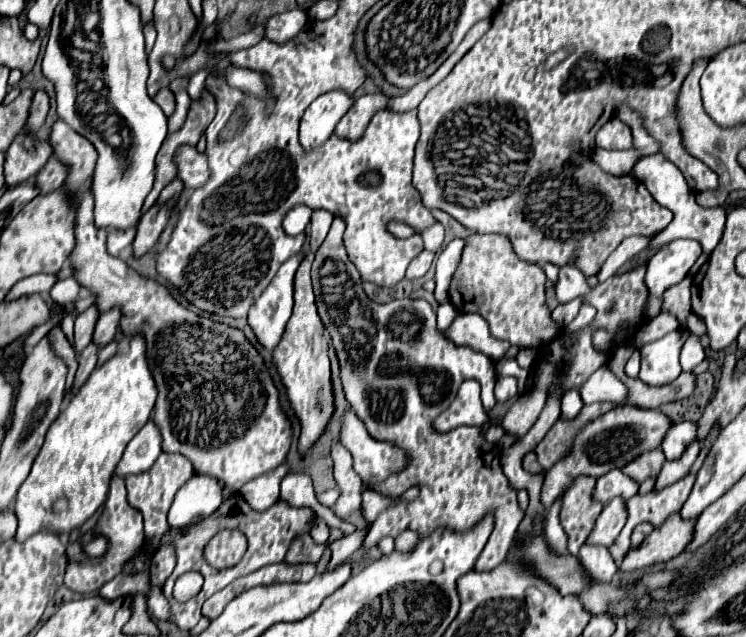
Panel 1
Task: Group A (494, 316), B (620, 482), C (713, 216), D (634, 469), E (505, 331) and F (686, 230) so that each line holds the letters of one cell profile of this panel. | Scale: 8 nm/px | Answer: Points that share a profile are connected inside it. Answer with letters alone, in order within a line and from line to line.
A E
B
C F
D

